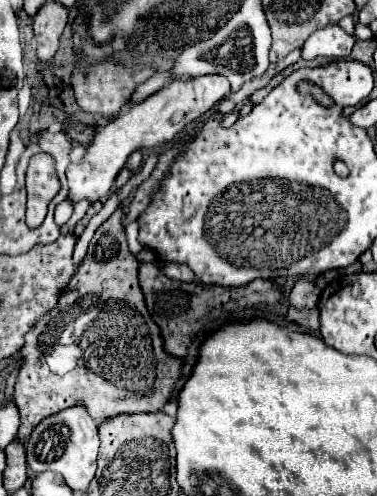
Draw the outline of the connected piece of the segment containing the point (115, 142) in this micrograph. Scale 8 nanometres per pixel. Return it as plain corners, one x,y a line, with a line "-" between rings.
205,75
205,77
195,77
193,81
173,81
165,85
161,91
149,95
141,103
135,103
129,107
129,111
123,111
115,121
111,121
107,127
99,129
95,135
95,141
89,145
85,153
83,165
69,165
67,177
69,177
69,199
73,203
81,199
91,199
97,201
105,197
119,175
121,167
127,163
129,155
137,149
153,149
157,145
163,145
167,141
173,141
179,131
183,131
185,125
191,121
199,119
213,103
223,99
231,91
229,81
221,75

